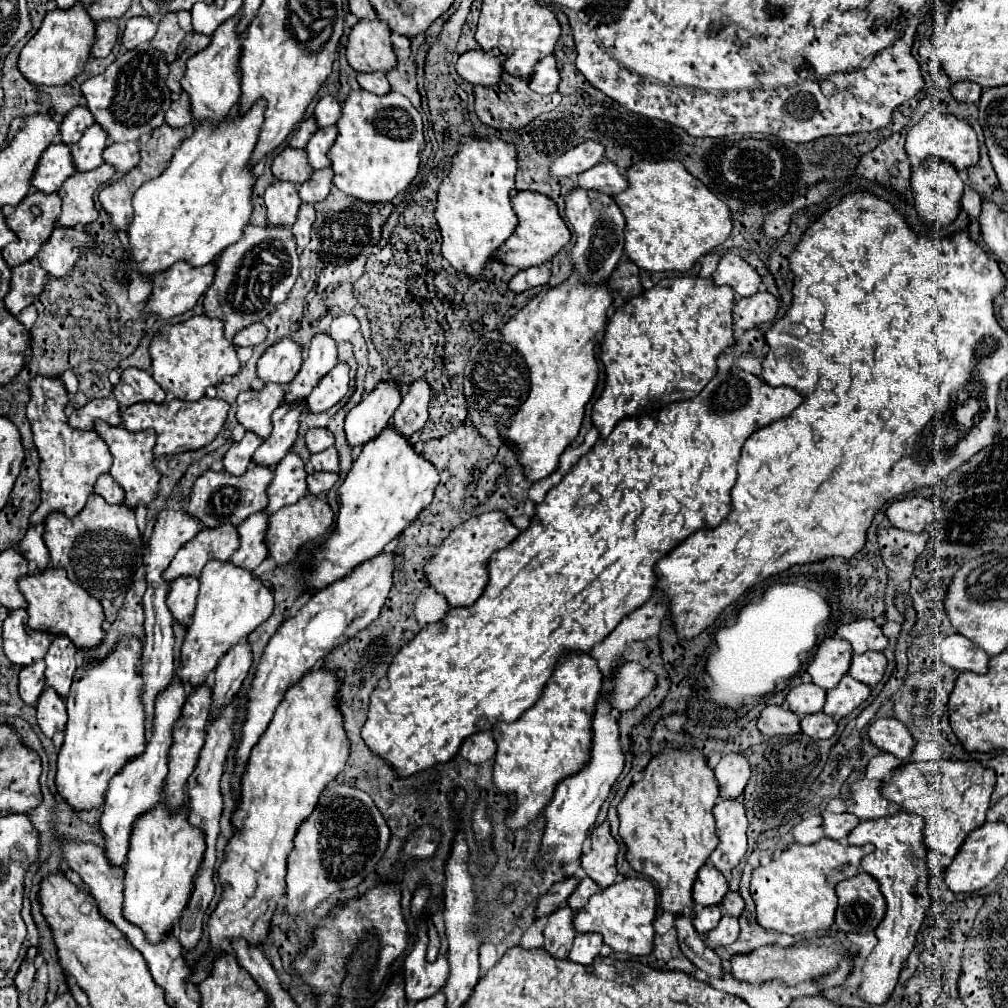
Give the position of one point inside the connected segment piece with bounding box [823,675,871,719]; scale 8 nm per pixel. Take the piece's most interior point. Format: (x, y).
(849, 694)

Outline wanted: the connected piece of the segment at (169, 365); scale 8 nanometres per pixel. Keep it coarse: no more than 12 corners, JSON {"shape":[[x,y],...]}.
{"shape":[[223,321],[163,325],[153,379],[183,401],[241,367]]}

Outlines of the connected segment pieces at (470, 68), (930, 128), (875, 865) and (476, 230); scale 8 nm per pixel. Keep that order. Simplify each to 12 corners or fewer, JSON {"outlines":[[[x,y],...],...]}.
{"outlines":[[[471,49],[455,63],[457,75],[473,85],[497,85],[505,55]],[[937,109],[907,131],[913,167],[931,155],[955,169],[979,161],[977,133]],[[923,819],[859,821],[849,843],[887,901],[859,999],[883,1005],[931,905]],[[461,139],[439,185],[441,255],[479,277],[517,227],[515,147]]]}

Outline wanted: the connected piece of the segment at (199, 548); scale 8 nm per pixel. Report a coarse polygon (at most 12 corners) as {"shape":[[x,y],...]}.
{"shape":[[235,525],[201,529],[179,549],[163,579],[199,577],[207,561],[229,561]]}

